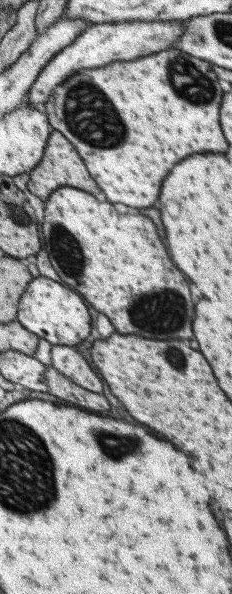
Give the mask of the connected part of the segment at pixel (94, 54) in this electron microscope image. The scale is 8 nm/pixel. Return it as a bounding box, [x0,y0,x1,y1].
[29,21,184,109]

